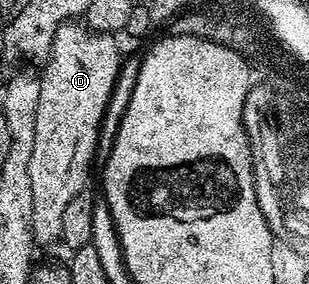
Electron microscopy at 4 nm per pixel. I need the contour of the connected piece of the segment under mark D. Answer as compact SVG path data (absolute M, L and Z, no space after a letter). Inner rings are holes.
M80 23L58 27L40 77L40 98L36 112L34 152L30 154L30 199L32 200L32 240L37 246L57 244L62 231L62 211L74 195L85 192L88 168L96 153L96 136L104 108L112 97L116 76L120 73L120 49L110 33L97 33Z

